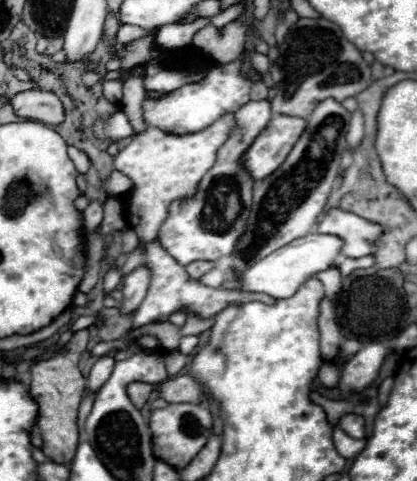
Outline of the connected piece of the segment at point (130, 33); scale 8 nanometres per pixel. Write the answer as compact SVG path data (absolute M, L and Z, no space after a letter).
M121 25L119 31L117 31L117 41L119 41L121 45L127 45L127 43L131 43L131 41L135 41L135 39L151 37L151 35L155 35L155 31L145 31L145 29L135 27L135 25Z

